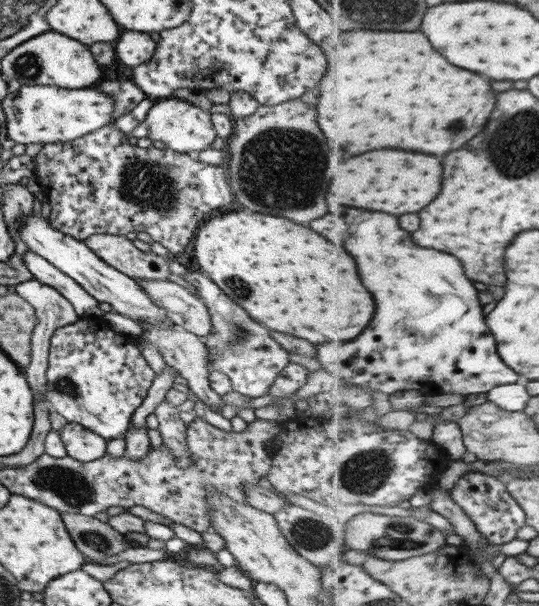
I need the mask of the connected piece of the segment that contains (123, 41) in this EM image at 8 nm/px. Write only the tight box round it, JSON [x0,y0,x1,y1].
[114,30,155,68]

